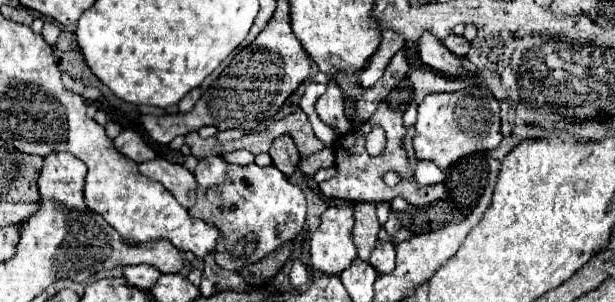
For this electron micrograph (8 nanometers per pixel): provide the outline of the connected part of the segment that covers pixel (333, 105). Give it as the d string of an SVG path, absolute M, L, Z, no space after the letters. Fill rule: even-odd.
M334 78L330 80L326 94L316 102L316 114L318 114L318 118L320 118L324 124L336 128L340 136L352 132L352 126L350 126L350 122L348 122L346 116L344 116L342 90L340 90L338 84L334 82Z

